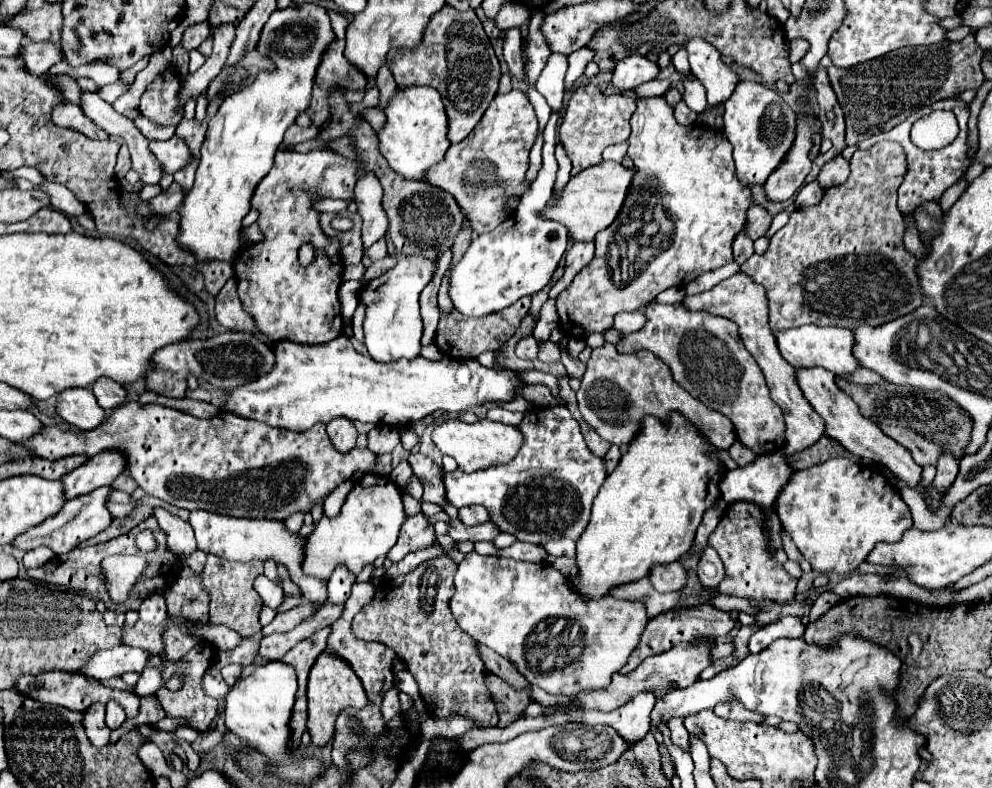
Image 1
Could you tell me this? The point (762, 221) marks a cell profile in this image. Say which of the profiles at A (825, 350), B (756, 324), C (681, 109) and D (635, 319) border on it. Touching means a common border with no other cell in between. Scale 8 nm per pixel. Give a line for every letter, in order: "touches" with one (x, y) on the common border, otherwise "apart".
A: apart
B: apart
C: apart
D: apart

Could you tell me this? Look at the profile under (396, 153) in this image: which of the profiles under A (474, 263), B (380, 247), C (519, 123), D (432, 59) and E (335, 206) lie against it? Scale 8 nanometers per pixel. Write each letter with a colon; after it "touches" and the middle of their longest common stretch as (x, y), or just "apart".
A: apart
B: apart
C: touches (437, 163)
D: touches (442, 101)
E: apart

